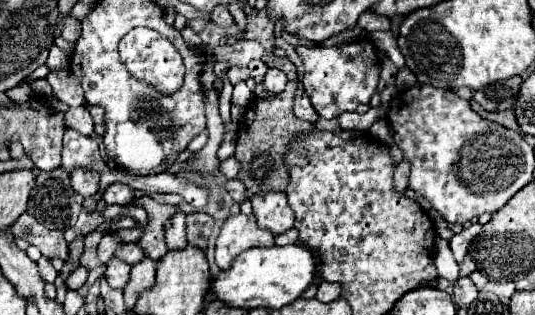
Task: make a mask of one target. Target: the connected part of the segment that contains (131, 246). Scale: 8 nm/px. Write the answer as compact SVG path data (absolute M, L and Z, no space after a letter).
M127 243L127 245L121 245L117 251L115 251L114 256L123 259L130 266L139 262L143 257L146 257L145 253L139 249L137 243Z

